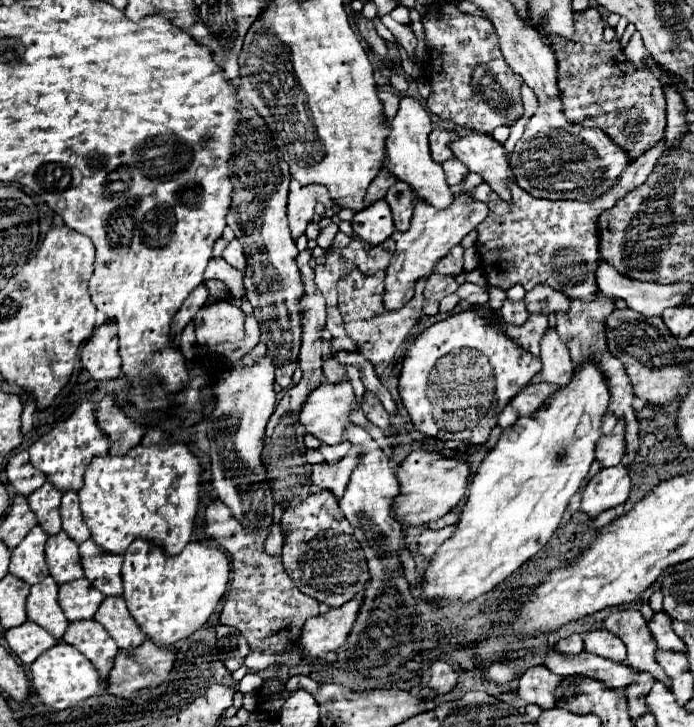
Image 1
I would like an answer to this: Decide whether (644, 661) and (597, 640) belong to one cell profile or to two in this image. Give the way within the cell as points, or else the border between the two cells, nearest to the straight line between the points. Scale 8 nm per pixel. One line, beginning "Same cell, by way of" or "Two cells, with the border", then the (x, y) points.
Two cells, with the border (602, 627), (605, 627), (610, 633), (613, 633), (624, 642), (627, 649), (625, 664)

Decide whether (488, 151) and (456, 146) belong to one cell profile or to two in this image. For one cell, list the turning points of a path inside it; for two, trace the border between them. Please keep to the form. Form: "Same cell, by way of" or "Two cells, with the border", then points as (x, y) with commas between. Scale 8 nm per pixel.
Same cell, by way of (479, 158), (468, 152)

